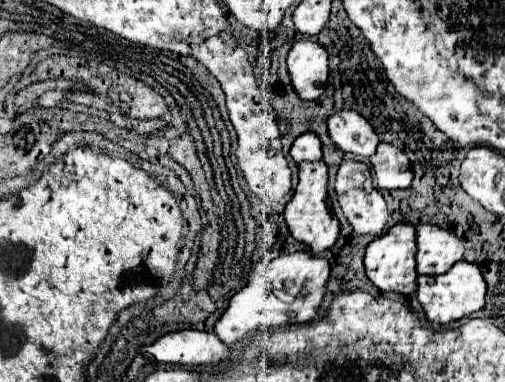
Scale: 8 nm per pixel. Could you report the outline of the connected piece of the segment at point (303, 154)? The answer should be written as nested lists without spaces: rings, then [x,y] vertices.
[[[302,133],[292,149],[290,149],[290,155],[296,163],[302,163],[302,161],[320,161],[322,159],[322,145],[320,145],[320,139],[318,135],[314,133]]]

